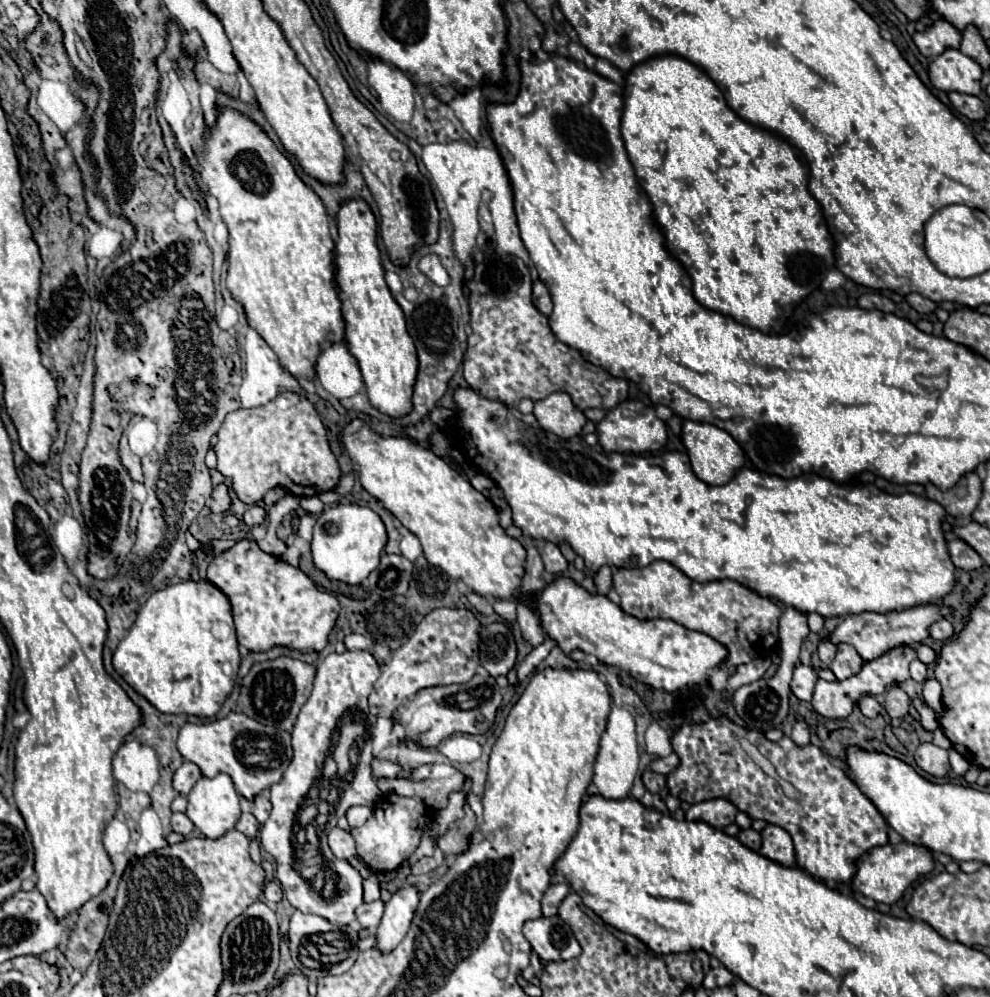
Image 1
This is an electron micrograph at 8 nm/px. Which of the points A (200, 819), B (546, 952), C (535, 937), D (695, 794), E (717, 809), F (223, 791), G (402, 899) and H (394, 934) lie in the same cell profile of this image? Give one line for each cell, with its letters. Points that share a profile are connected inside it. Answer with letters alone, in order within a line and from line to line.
A F
B C
D
E
G H

